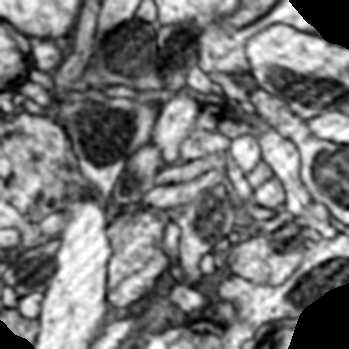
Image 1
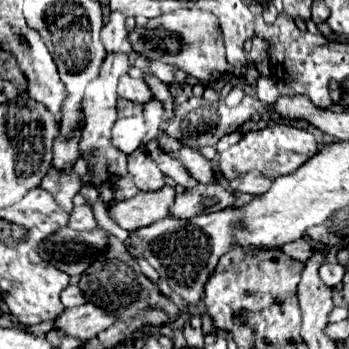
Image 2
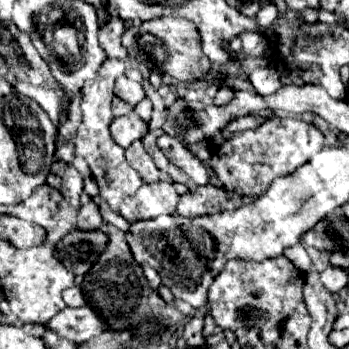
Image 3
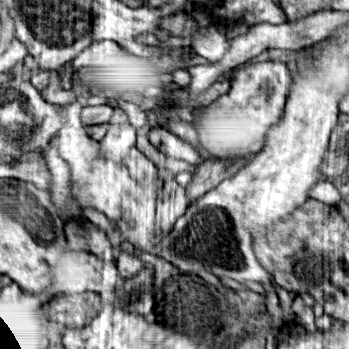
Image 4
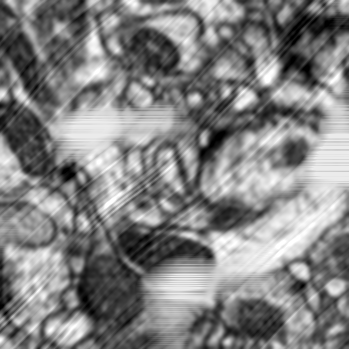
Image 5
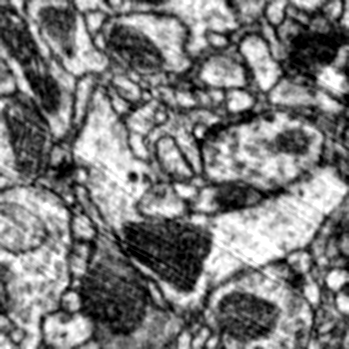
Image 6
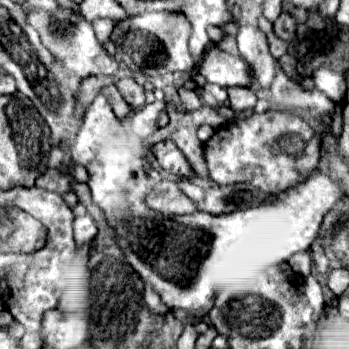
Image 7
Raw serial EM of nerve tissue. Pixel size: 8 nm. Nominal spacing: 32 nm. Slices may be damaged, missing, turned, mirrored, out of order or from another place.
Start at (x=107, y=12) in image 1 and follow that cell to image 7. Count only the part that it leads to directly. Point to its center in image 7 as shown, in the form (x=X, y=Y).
(x=61, y=333)

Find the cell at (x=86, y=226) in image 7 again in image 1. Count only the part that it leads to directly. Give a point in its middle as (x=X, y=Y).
(x=199, y=83)

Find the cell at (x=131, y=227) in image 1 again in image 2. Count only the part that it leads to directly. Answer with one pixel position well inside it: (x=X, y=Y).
(x=251, y=164)

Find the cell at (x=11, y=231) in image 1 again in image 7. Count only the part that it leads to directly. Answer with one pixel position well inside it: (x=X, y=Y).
(x=340, y=279)

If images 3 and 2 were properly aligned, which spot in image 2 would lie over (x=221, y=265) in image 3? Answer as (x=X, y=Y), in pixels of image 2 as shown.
(x=217, y=263)

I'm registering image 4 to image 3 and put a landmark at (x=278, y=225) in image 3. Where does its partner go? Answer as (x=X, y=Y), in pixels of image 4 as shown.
(x=287, y=172)

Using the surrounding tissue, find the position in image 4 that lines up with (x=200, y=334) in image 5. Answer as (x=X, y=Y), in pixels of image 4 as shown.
(x=274, y=312)

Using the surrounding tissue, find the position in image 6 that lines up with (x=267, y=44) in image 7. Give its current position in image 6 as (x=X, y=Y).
(x=270, y=49)

